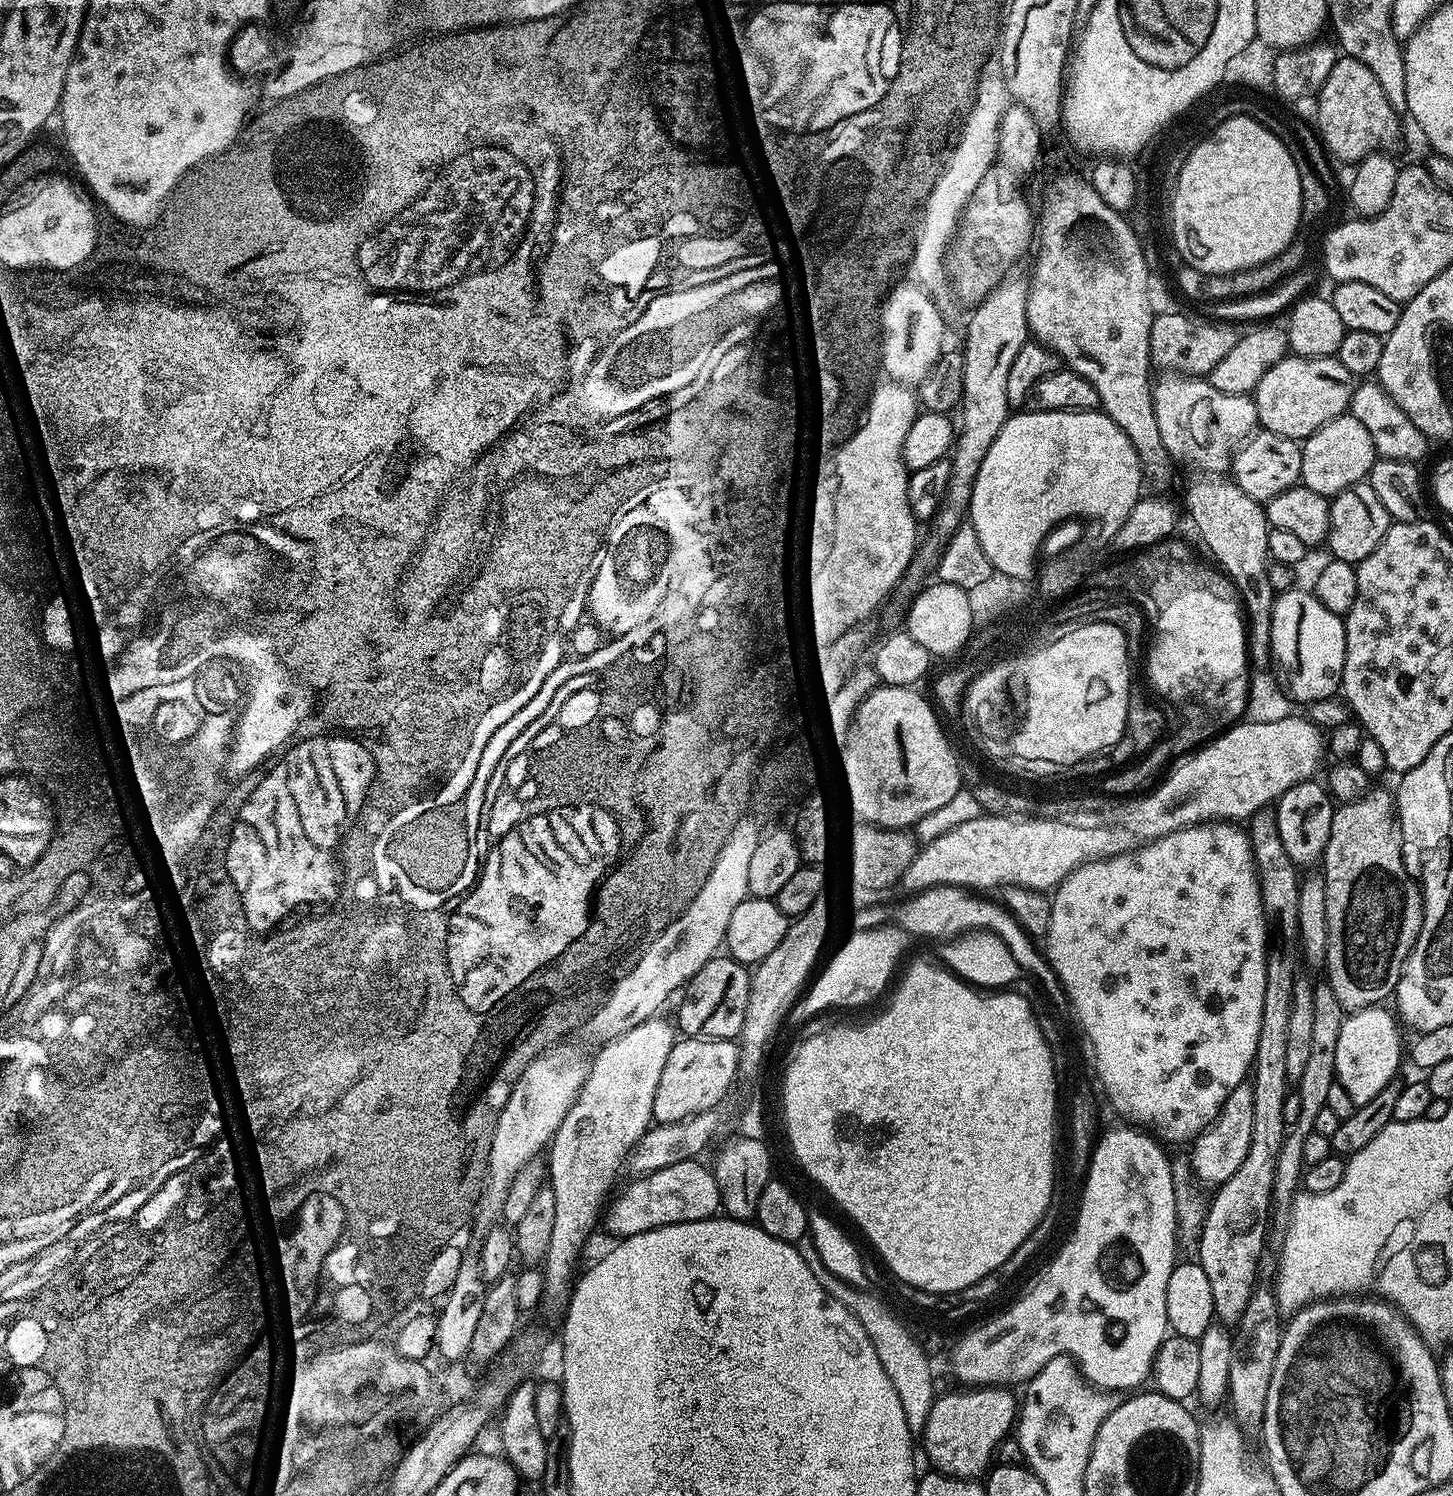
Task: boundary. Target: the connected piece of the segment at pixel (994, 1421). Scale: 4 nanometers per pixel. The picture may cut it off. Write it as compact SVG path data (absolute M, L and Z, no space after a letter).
M976 1386L960 1391L964 1392L952 1392L949 1396L940 1394L933 1400L930 1418L926 1420L922 1433L924 1452L935 1471L943 1472L945 1476L957 1476L960 1480L975 1480L989 1471L1000 1441L1013 1431L1018 1420L1018 1396L1004 1386Z

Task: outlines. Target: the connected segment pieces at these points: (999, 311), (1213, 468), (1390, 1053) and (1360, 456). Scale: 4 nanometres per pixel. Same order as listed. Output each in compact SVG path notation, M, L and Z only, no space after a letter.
M1005 283L996 287L986 299L973 308L968 317L968 337L964 340L962 355L964 358L964 396L962 411L964 410L964 429L959 429L954 440L954 451L951 453L952 466L948 478L948 493L944 500L939 501L934 519L936 518L936 530L940 537L950 540L962 524L967 512L969 515L972 506L972 487L976 483L976 474L981 462L986 458L990 446L1007 423L1010 415L1008 409L1008 392L1010 393L1010 381L1014 358L1018 358L1018 350L1022 350L1029 343L1028 315L1026 314L1027 295L1016 284Z
M1164 374L1160 381L1152 384L1152 405L1158 418L1158 434L1162 434L1162 442L1166 450L1174 458L1180 456L1189 460L1204 474L1224 474L1231 469L1232 459L1241 444L1257 431L1256 401L1251 395L1222 394L1222 390L1214 390L1207 378L1197 378L1183 374Z
M1387 1007L1363 1008L1345 1015L1342 1034L1338 1034L1336 1078L1359 1106L1370 1102L1392 1080L1397 1079L1400 1068L1401 1025Z
M1345 414L1326 422L1326 426L1322 426L1313 436L1303 441L1300 478L1303 487L1331 498L1342 490L1361 483L1376 459L1376 447L1374 442L1370 442L1366 426L1362 426L1358 418Z

